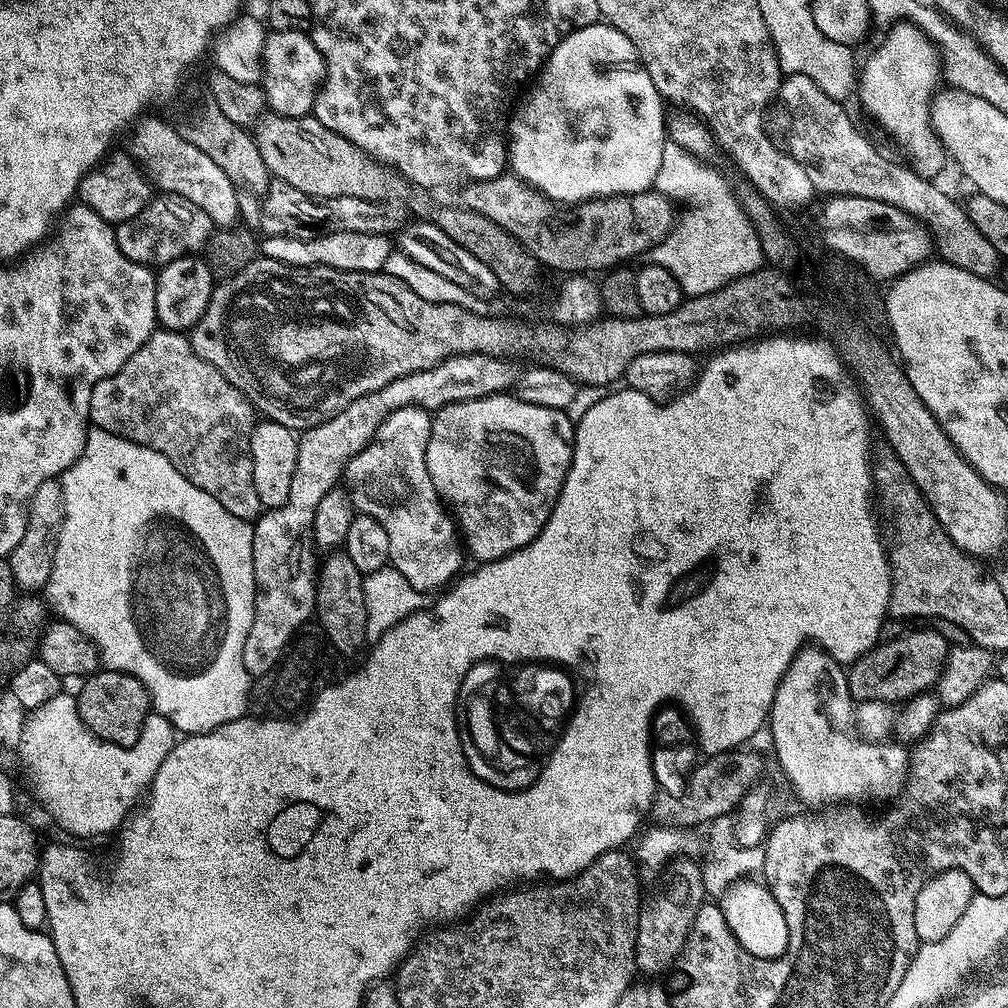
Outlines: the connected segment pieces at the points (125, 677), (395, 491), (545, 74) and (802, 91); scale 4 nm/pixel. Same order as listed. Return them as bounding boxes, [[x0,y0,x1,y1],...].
[[75,670,150,746],[346,406,462,590],[508,22,666,206],[764,76,1002,278]]

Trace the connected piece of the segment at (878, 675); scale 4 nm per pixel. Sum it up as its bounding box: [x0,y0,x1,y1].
[847,626,950,706]

